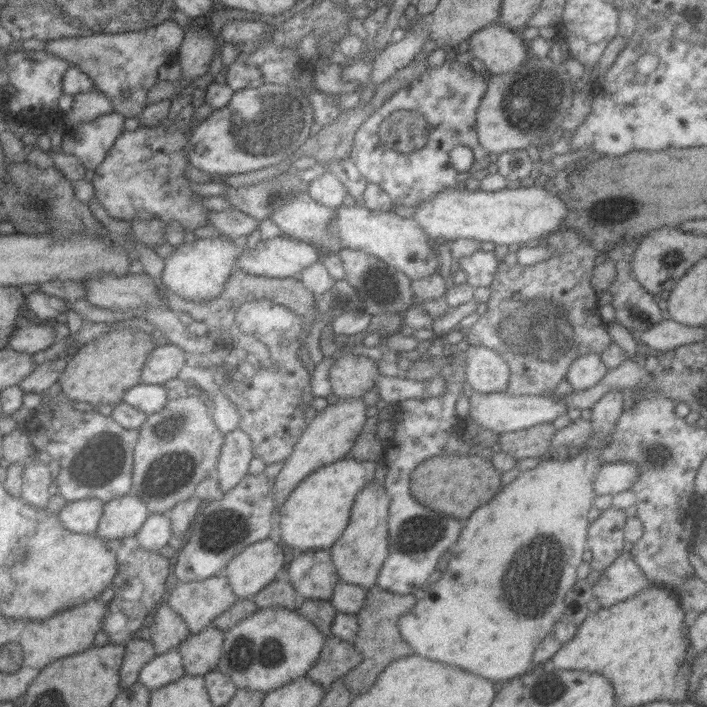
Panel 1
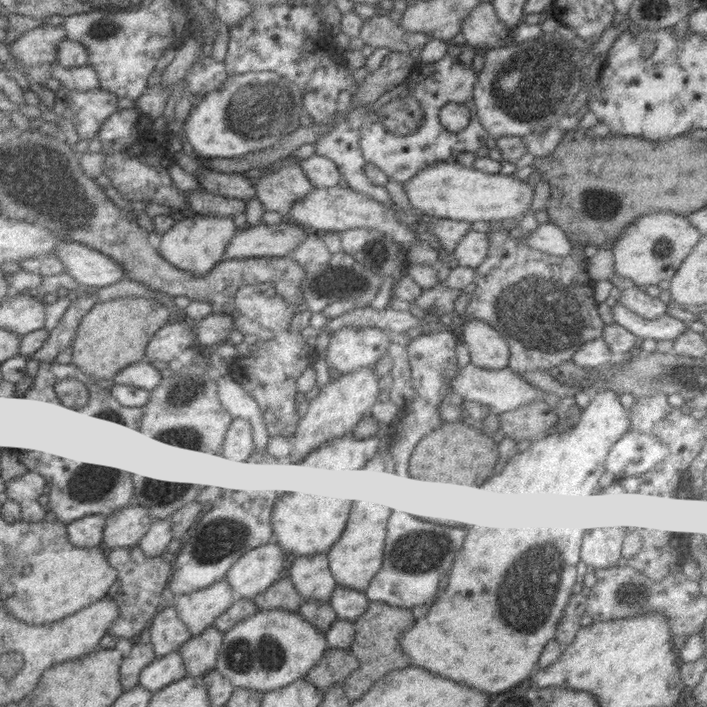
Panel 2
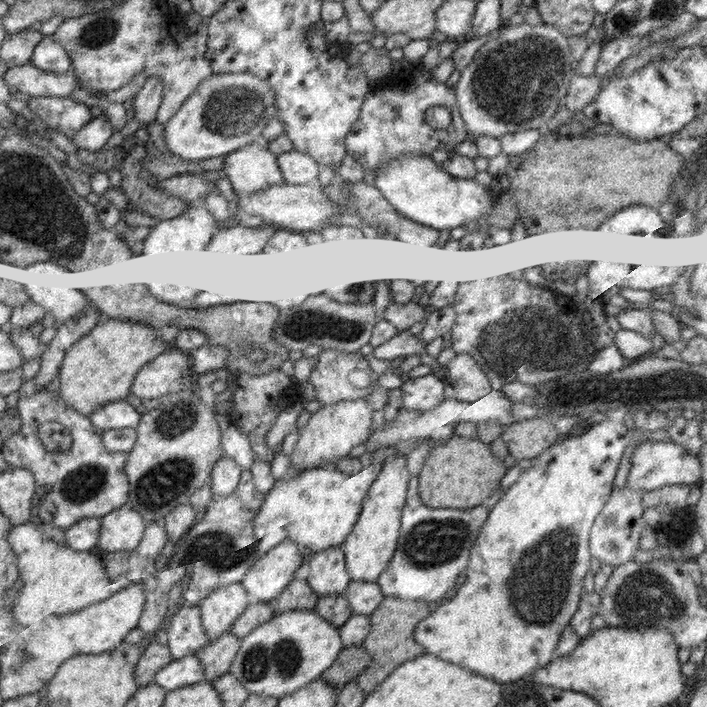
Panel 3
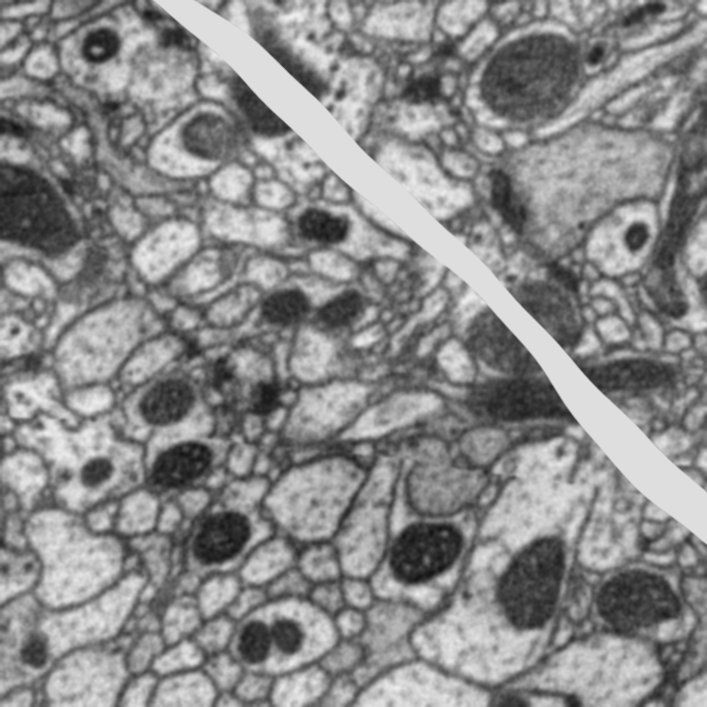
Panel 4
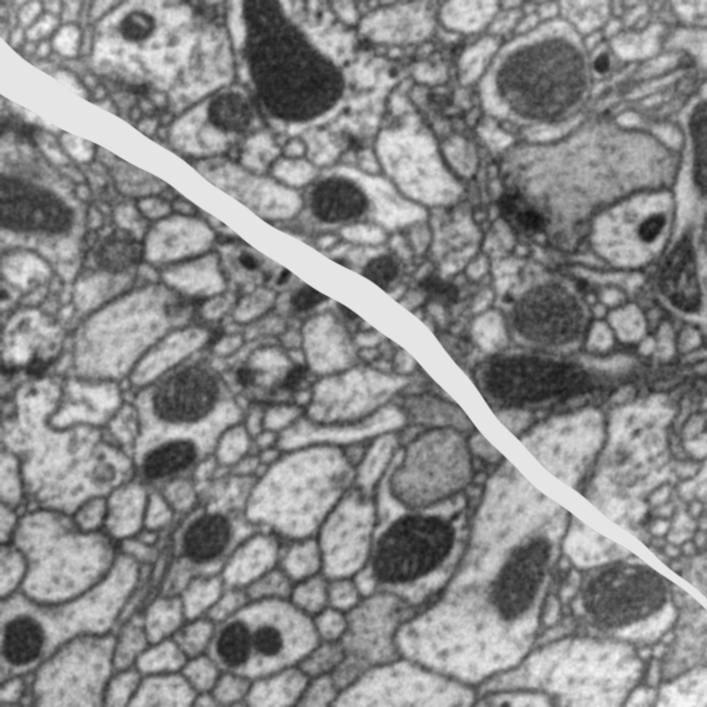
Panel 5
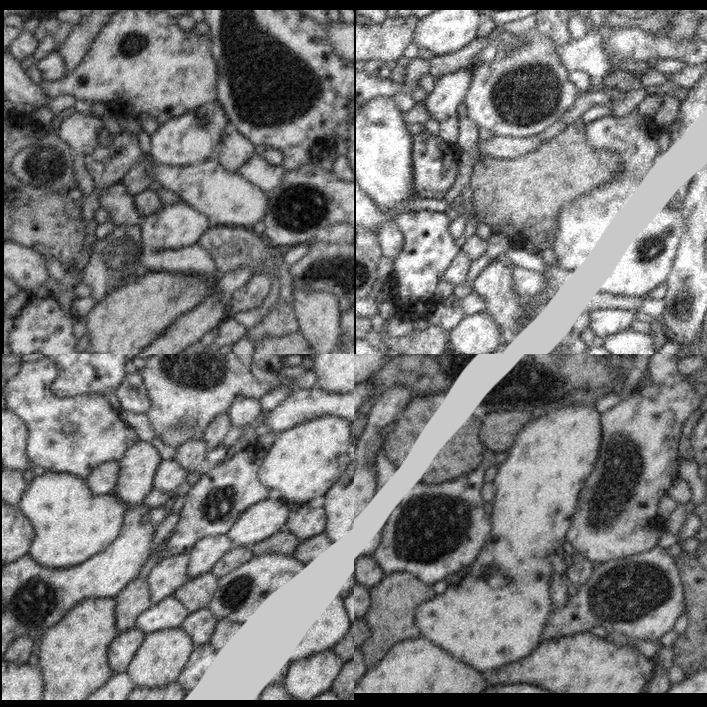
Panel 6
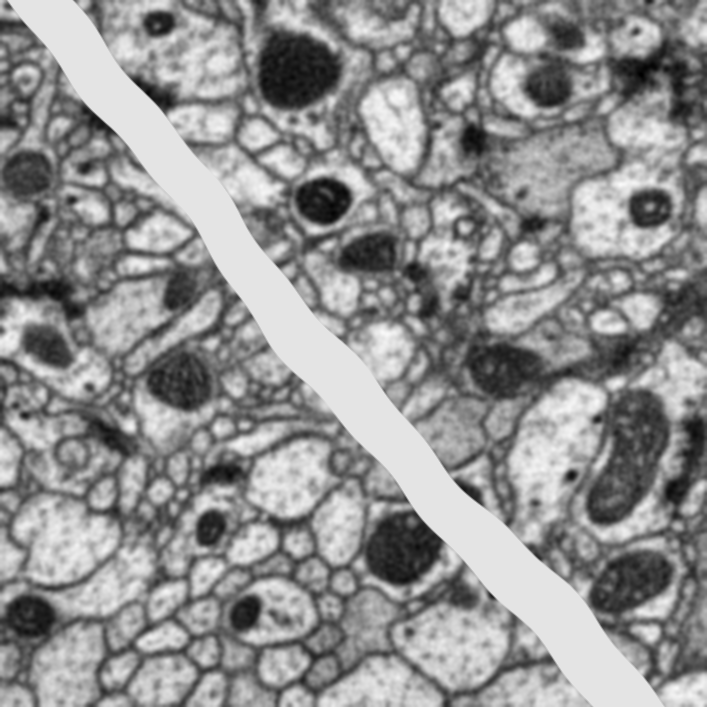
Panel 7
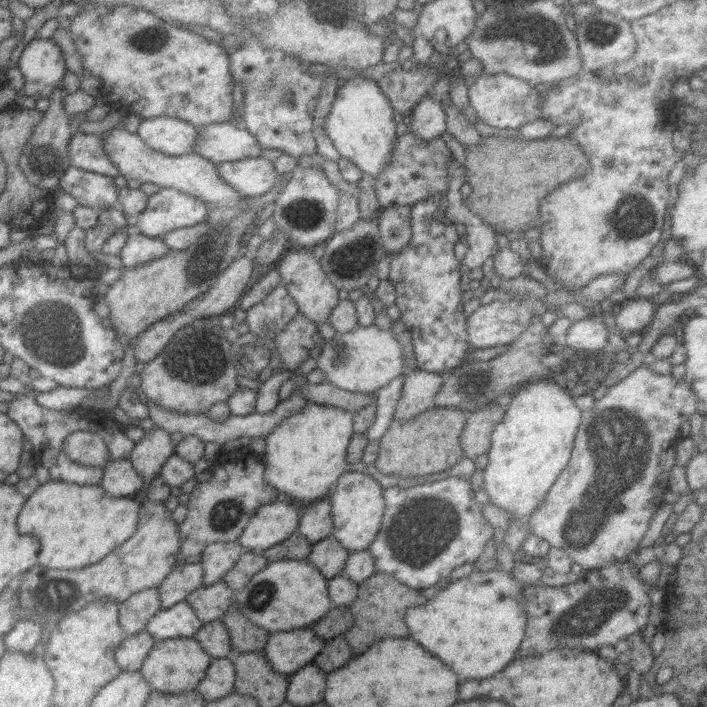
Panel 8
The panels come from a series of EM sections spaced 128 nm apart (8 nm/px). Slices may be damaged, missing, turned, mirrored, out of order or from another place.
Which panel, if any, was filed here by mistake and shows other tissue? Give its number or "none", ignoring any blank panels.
none

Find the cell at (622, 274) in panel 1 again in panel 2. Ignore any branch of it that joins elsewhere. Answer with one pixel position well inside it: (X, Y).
(639, 303)

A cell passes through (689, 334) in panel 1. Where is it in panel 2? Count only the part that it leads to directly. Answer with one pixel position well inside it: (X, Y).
(667, 328)

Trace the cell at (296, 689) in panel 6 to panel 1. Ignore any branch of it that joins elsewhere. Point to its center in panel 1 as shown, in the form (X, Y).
(285, 705)

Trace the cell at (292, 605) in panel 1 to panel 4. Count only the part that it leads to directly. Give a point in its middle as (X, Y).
(292, 582)

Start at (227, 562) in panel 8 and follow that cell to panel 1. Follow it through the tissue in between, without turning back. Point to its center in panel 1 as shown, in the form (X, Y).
(200, 602)

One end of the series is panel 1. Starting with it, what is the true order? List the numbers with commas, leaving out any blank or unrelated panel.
1, 2, 3, 4, 5, 6, 7, 8

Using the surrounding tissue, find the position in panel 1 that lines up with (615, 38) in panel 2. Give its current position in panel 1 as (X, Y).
(612, 56)

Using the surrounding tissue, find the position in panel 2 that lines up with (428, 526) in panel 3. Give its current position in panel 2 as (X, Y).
(413, 536)

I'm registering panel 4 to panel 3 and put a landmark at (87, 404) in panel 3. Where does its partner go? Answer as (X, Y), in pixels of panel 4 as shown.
(75, 392)

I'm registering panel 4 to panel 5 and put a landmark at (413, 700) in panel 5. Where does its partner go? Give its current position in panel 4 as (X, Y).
(428, 698)

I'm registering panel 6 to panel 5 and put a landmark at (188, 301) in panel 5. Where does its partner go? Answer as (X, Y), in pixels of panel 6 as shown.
(190, 293)

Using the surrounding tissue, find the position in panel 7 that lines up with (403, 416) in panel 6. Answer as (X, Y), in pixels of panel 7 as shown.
(429, 423)

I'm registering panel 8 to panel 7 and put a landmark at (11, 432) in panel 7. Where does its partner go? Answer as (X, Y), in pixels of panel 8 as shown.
(19, 425)

